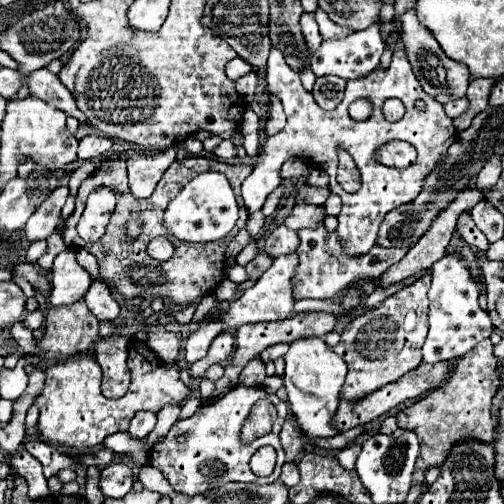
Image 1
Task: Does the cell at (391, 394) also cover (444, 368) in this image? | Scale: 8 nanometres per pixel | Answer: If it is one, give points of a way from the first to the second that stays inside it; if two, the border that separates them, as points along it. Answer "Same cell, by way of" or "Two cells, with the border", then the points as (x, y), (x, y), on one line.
Same cell, by way of (417, 379)

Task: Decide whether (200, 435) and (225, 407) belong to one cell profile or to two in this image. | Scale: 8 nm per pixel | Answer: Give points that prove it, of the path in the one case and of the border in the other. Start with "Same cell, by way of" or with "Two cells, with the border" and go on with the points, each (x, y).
Same cell, by way of (210, 421)

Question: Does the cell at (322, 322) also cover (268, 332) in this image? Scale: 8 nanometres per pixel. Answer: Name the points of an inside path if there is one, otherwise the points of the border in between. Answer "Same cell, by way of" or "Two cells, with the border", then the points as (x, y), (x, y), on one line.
Same cell, by way of (296, 326), (287, 324)

